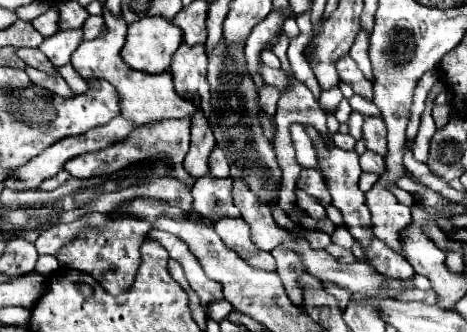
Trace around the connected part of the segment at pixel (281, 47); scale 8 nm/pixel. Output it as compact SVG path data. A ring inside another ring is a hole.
M282 33L278 42L274 45L274 48L272 48L272 52L278 57L281 62L281 68L288 76L293 75L291 66L287 58L287 49L289 43L290 39L288 39L287 36Z

